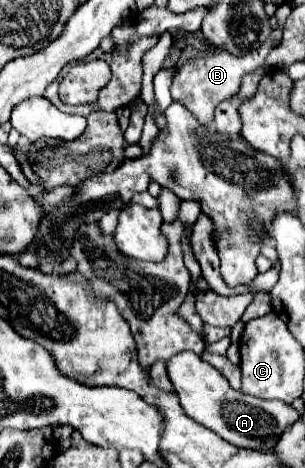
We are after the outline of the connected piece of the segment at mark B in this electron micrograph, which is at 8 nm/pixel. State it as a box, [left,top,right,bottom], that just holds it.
[172,25,282,125]

